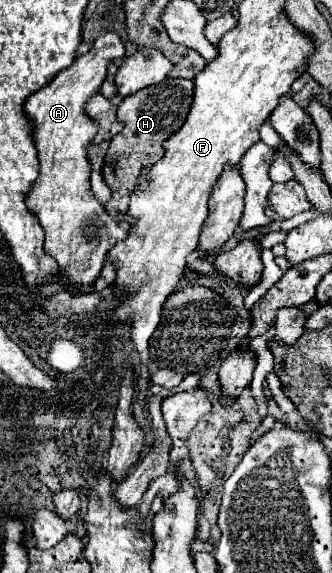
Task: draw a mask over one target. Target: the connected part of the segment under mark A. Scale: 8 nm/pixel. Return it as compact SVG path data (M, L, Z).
M103 32L91 48L77 56L71 66L57 72L55 78L31 94L25 102L27 116L35 124L35 148L41 170L29 196L27 208L37 214L45 230L45 252L53 254L59 264L59 274L67 276L75 286L93 284L103 268L105 256L113 244L127 238L129 230L115 222L105 206L93 196L89 176L93 166L87 148L97 134L99 122L85 114L85 106L95 96L107 78L109 62L123 58L125 46L117 32Z

